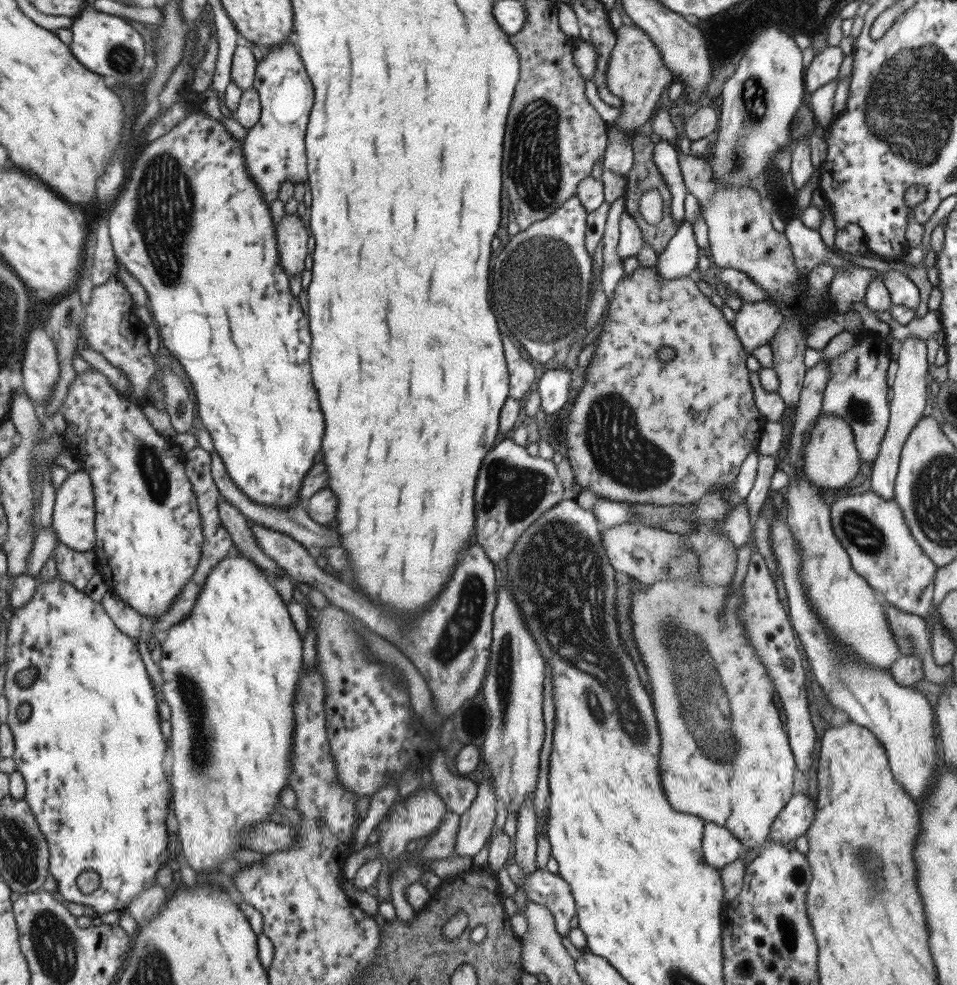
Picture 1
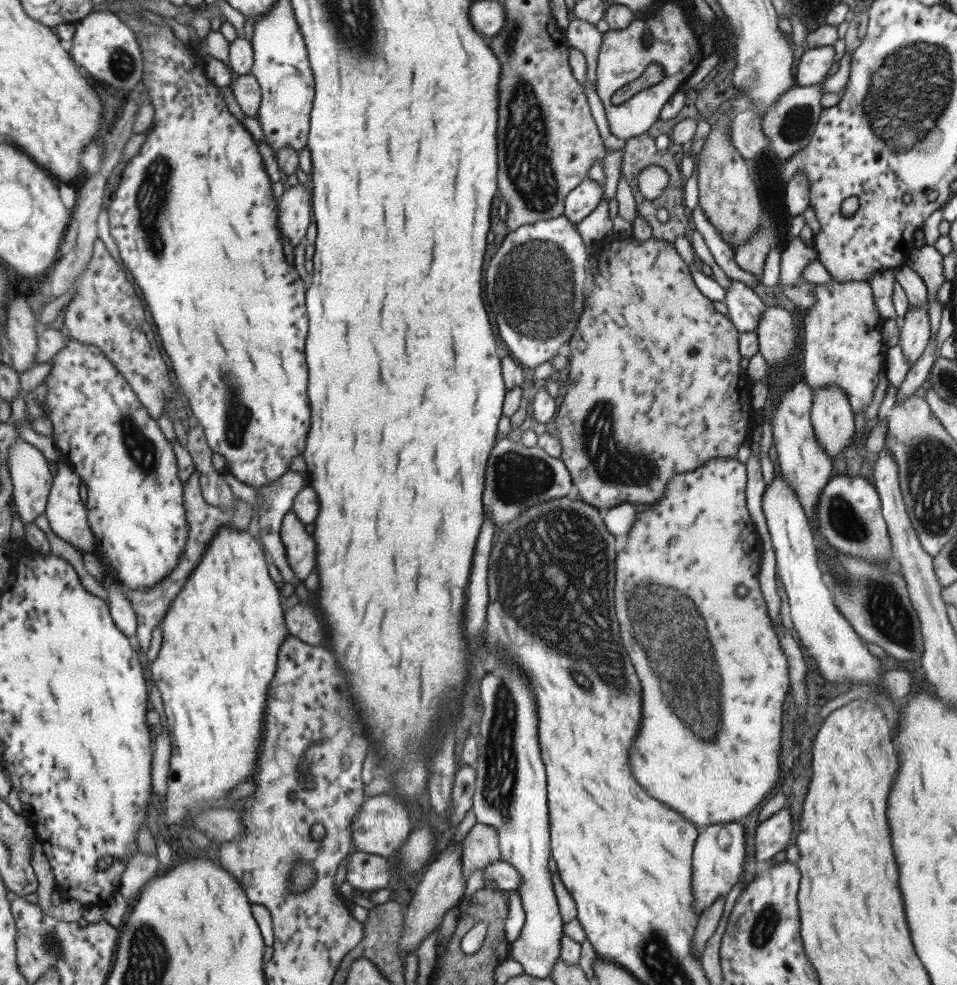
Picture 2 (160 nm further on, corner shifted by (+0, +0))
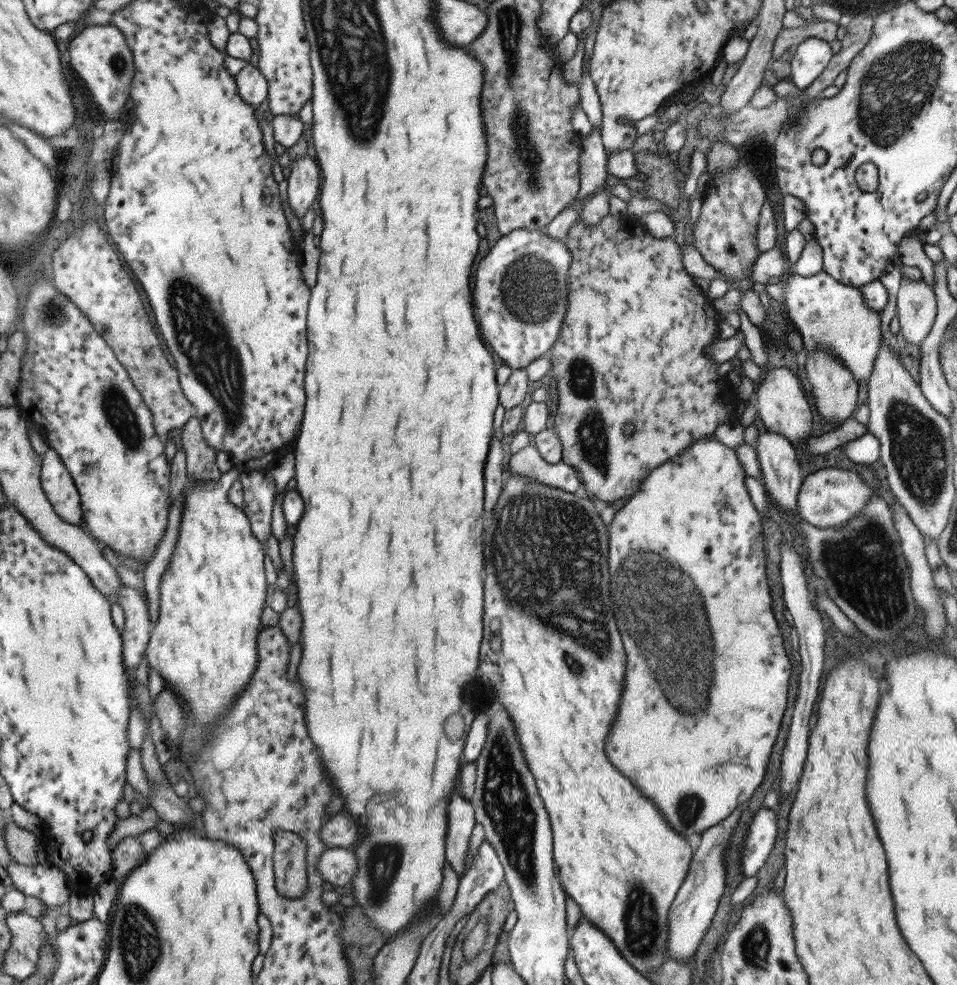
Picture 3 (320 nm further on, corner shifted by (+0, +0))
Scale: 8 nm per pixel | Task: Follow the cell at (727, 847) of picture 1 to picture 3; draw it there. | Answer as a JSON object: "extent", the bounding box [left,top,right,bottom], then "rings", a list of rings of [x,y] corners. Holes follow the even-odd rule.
{"extent":[666,805,743,962],"rings":[[[742,805],[738,806],[727,818],[702,831],[694,839],[690,868],[668,908],[666,954],[669,959],[674,958],[680,962],[692,960],[702,936],[710,925],[710,920],[717,910],[717,902],[719,902],[723,888],[725,888],[725,869],[722,860],[724,860],[724,852],[728,848],[727,840],[740,818],[743,807]]]}

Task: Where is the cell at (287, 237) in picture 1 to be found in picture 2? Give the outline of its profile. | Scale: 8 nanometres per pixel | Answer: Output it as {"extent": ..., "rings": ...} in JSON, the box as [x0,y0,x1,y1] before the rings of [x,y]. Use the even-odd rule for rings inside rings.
{"extent":[277,183,312,248],"rings":[[[295,183],[284,189],[277,199],[278,205],[278,231],[281,238],[289,241],[292,248],[305,238],[306,228],[312,222],[311,200],[307,188],[302,183]]]}

